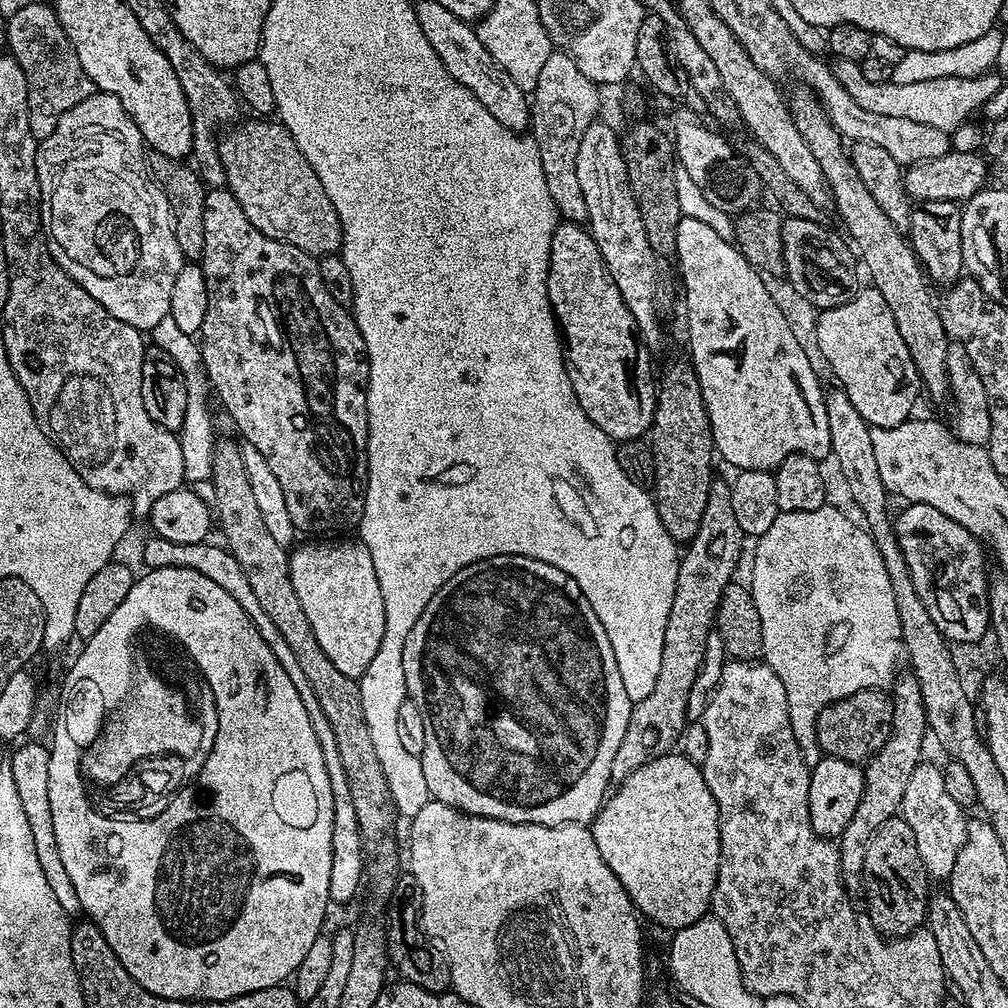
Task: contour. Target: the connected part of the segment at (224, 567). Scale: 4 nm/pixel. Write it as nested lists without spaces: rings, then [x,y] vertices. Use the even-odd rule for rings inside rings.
[[[155,534],[151,535],[142,550],[142,558],[146,564],[144,566],[150,570],[154,568],[169,570],[177,568],[196,569],[200,574],[209,578],[210,581],[217,583],[222,590],[226,591],[226,594],[230,594],[246,611],[247,616],[254,622],[255,628],[262,636],[262,640],[266,642],[266,646],[269,646],[270,652],[274,654],[274,658],[277,658],[278,662],[281,663],[282,670],[285,670],[286,674],[289,675],[290,682],[296,685],[300,684],[300,680],[307,680],[306,674],[300,668],[299,661],[295,659],[294,650],[287,645],[286,638],[278,631],[278,626],[267,617],[266,610],[259,605],[258,598],[255,597],[254,590],[251,589],[250,582],[247,581],[246,572],[239,565],[238,560],[234,558],[232,552],[228,551],[227,547],[220,544],[216,546],[212,543],[204,541],[202,543],[180,544],[169,542]]]

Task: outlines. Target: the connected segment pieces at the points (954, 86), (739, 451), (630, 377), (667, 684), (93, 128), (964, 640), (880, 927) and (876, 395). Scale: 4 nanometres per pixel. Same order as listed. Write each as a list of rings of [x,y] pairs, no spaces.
[[[835,59],[831,69],[835,78],[842,84],[842,88],[863,109],[881,115],[911,119],[928,126],[935,126],[947,133],[969,121],[1002,85],[1001,77],[992,72],[974,74],[970,79],[936,78],[927,82],[898,84],[892,81],[866,82],[860,65],[850,62],[849,59]]]
[[[681,215],[678,222],[678,242],[676,243],[676,254],[674,263],[680,267],[680,280],[684,283],[684,304],[688,307],[688,348],[692,351],[690,363],[692,369],[698,374],[698,382],[702,386],[702,394],[706,402],[706,410],[712,427],[712,443],[715,451],[728,464],[733,464],[733,469],[745,472],[746,470],[762,470],[772,472],[790,454],[806,454],[810,458],[824,462],[832,455],[832,443],[830,442],[830,418],[826,418],[826,395],[825,389],[820,389],[820,380],[816,377],[816,368],[812,365],[810,357],[804,353],[796,332],[792,329],[790,321],[784,317],[782,309],[776,305],[774,297],[768,293],[765,277],[746,262],[746,258],[736,247],[732,240],[722,238],[722,234],[716,233],[711,226],[696,221],[686,215]]]
[[[557,223],[550,242],[548,297],[566,349],[568,377],[586,418],[614,442],[641,439],[651,429],[656,413],[658,384],[655,379],[652,381],[653,353],[640,337],[634,314],[630,314],[630,306],[622,302],[614,278],[610,278],[606,270],[598,242],[584,224]]]
[[[720,478],[713,479],[712,489],[706,502],[706,510],[702,514],[702,522],[698,526],[698,534],[687,541],[680,557],[680,569],[678,570],[678,582],[674,586],[674,602],[670,606],[670,618],[666,622],[666,638],[662,646],[662,670],[658,670],[658,682],[654,682],[654,690],[650,690],[647,698],[635,701],[630,714],[630,722],[626,726],[626,734],[614,754],[614,763],[610,766],[610,774],[613,781],[619,782],[634,770],[646,766],[659,756],[667,756],[673,751],[672,748],[680,740],[684,732],[684,724],[689,723],[688,699],[690,690],[694,686],[694,678],[698,678],[698,670],[702,666],[702,654],[706,654],[706,638],[714,630],[716,611],[719,608],[719,599],[726,586],[737,575],[736,563],[740,560],[740,547],[746,543],[743,530],[738,526],[738,518],[734,518],[732,509],[732,494],[727,483]]]
[[[96,90],[90,98],[86,98],[86,102],[78,102],[78,106],[66,110],[66,114],[58,118],[54,134],[39,141],[36,150],[36,169],[40,183],[40,221],[44,223],[44,237],[48,240],[48,252],[54,258],[54,262],[58,262],[58,266],[62,266],[62,270],[66,270],[66,274],[70,274],[70,278],[74,278],[74,282],[78,282],[78,286],[82,286],[82,290],[86,290],[86,294],[94,298],[94,302],[106,306],[106,310],[110,310],[114,318],[134,326],[141,334],[151,333],[152,328],[158,326],[158,322],[162,322],[162,318],[170,316],[170,293],[178,278],[178,270],[184,268],[186,261],[182,250],[178,250],[178,238],[174,238],[170,202],[166,194],[159,191],[150,179],[144,139],[133,124],[130,114],[126,114],[122,102],[118,102],[114,94]]]
[[[909,503],[895,513],[894,523],[914,590],[918,590],[944,639],[956,645],[976,644],[984,635],[987,637],[990,567],[984,561],[985,545],[958,522],[928,505]]]
[[[891,816],[878,826],[878,830],[874,830],[874,838],[870,838],[870,846],[866,846],[862,896],[868,899],[867,919],[871,927],[889,938],[908,936],[917,931],[928,914],[928,884],[930,877],[918,854],[914,830],[910,830],[903,816]]]
[[[864,286],[850,302],[823,309],[817,316],[816,348],[836,375],[837,385],[854,402],[854,410],[872,428],[889,428],[909,420],[916,399],[922,396],[922,385],[886,298],[876,288]]]

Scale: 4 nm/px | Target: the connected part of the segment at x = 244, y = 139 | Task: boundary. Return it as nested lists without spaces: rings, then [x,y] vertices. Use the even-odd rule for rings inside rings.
[[[248,119],[252,120],[237,123],[220,142],[220,161],[228,175],[226,187],[238,198],[246,218],[266,238],[298,246],[298,250],[311,256],[339,253],[344,235],[338,210],[334,210],[334,202],[322,190],[318,174],[314,174],[302,150],[298,150],[298,142],[275,119]]]

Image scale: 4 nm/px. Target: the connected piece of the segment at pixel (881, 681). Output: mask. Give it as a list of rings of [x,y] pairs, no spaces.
[[[831,506],[809,512],[781,512],[778,518],[774,518],[774,526],[770,526],[770,530],[766,530],[766,534],[762,534],[755,541],[756,553],[752,556],[750,589],[761,622],[762,660],[774,670],[774,674],[778,674],[778,678],[782,678],[782,686],[786,686],[790,730],[794,730],[794,742],[798,742],[802,762],[806,762],[809,770],[818,766],[818,762],[822,759],[820,744],[816,741],[816,723],[820,711],[827,704],[833,704],[850,694],[867,688],[887,689],[897,679],[896,663],[899,662],[900,656],[902,660],[905,655],[902,622],[898,618],[898,602],[894,598],[894,586],[890,584],[890,574],[886,574],[886,562],[874,542],[872,533],[867,527],[857,524],[846,513],[839,512],[838,509],[831,508]]]

